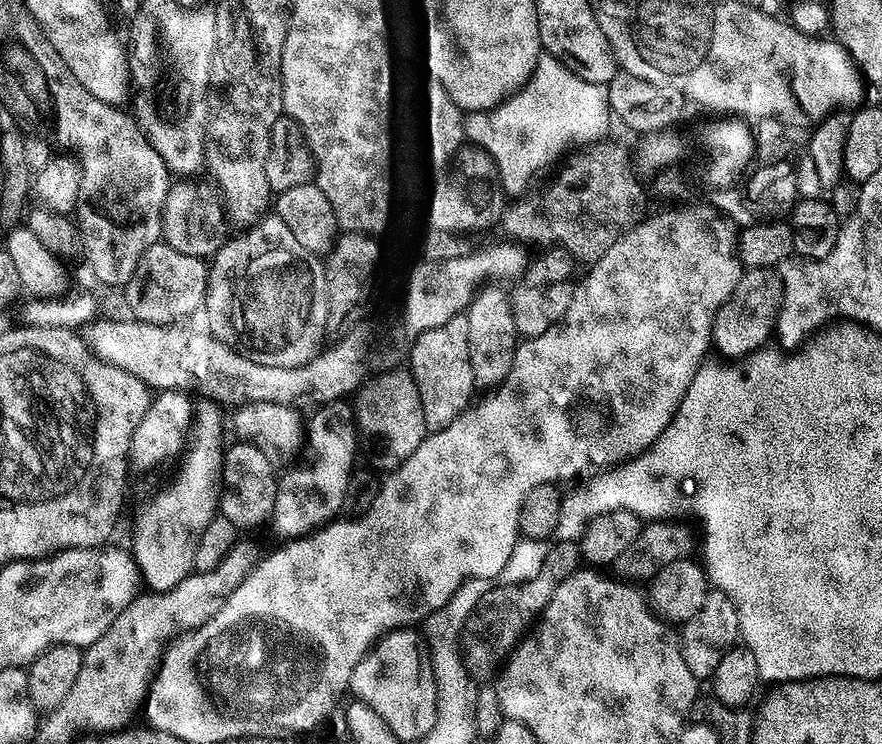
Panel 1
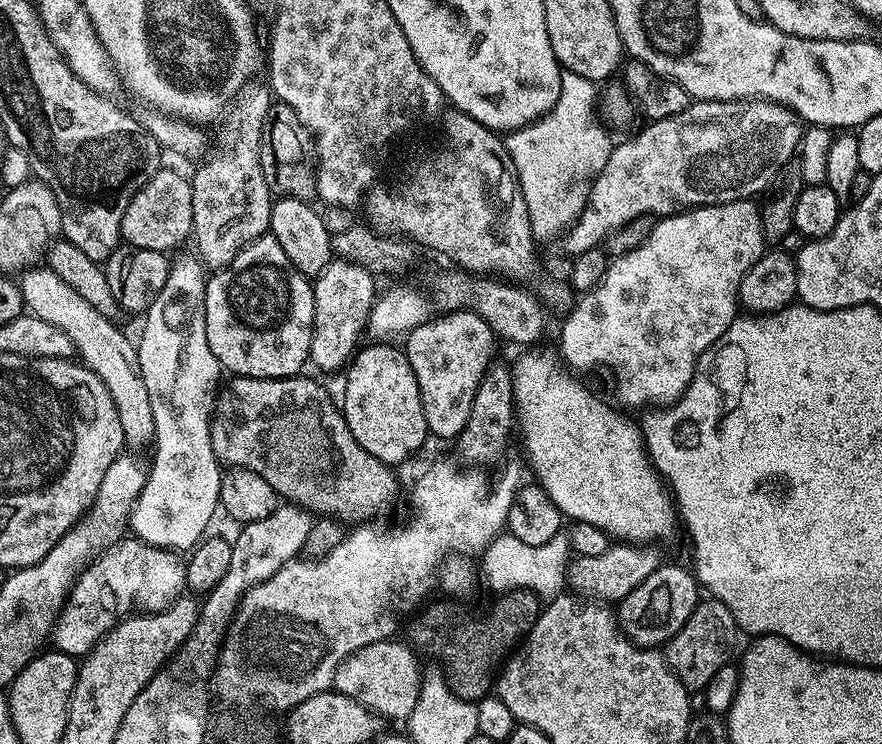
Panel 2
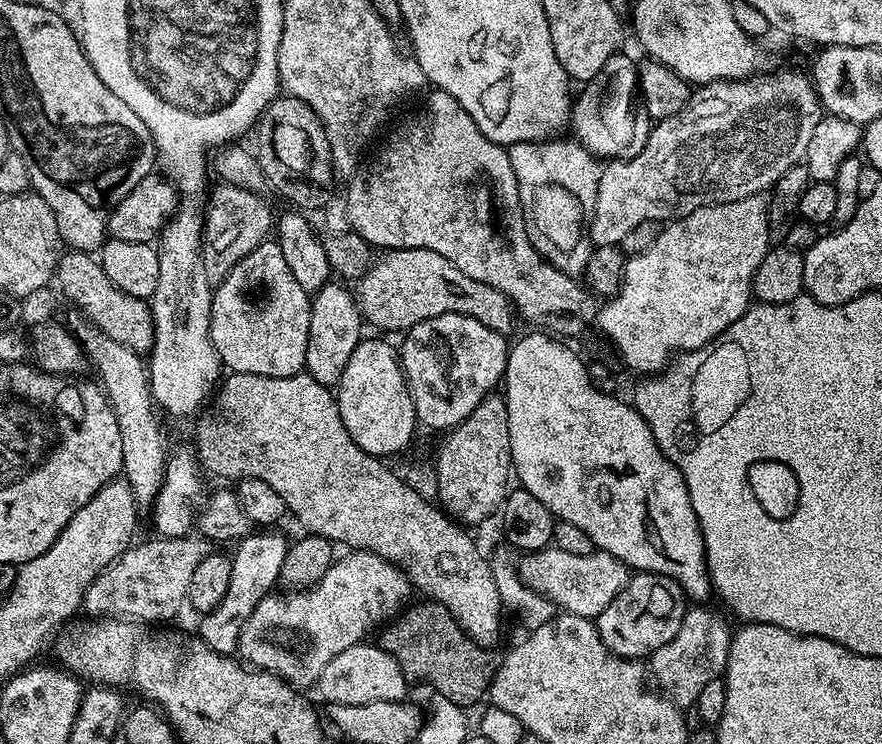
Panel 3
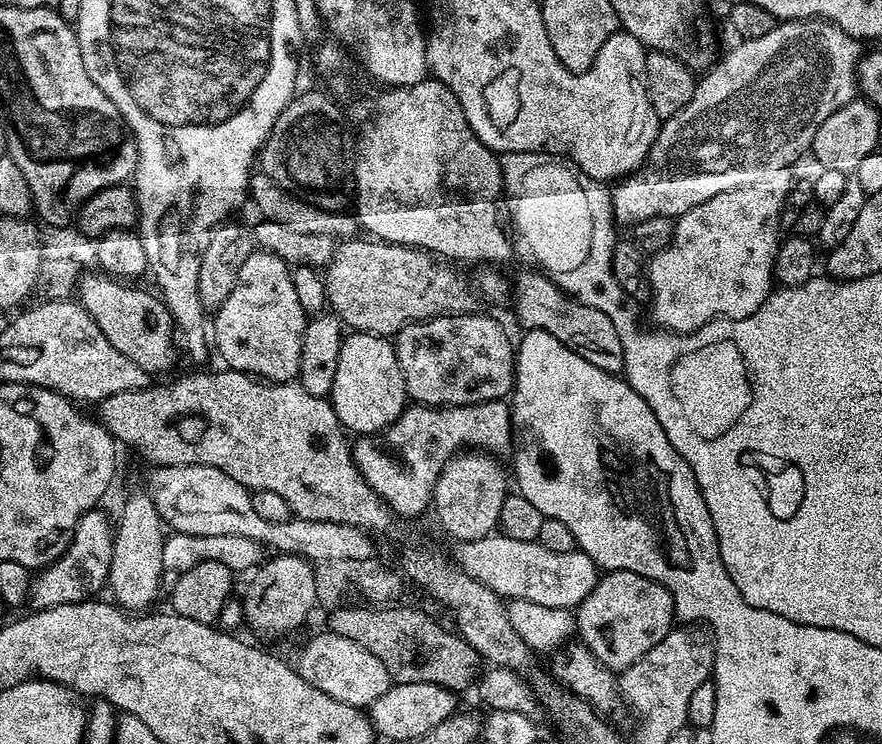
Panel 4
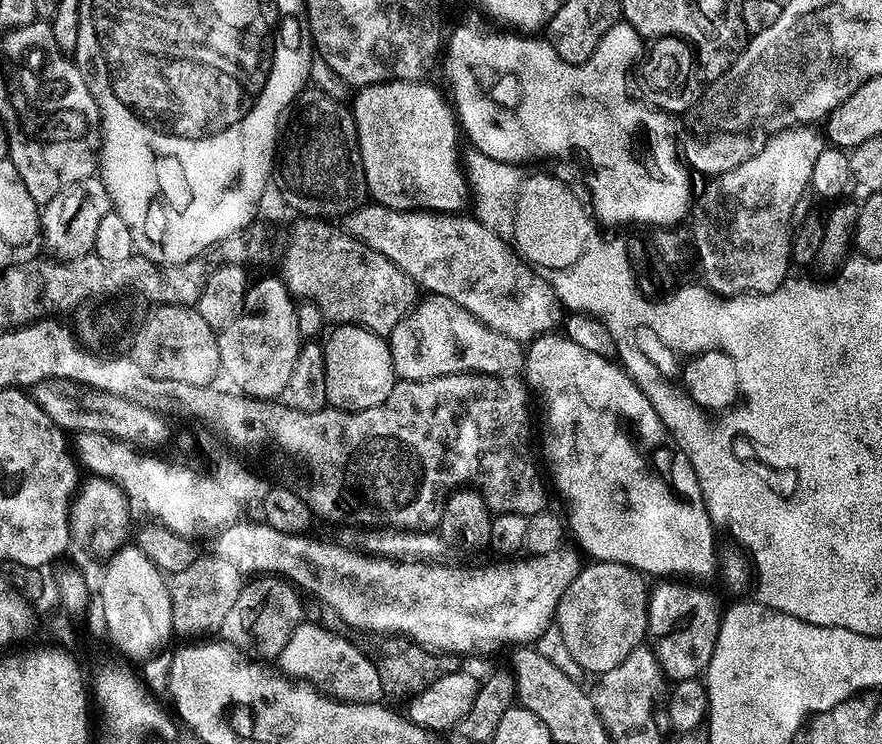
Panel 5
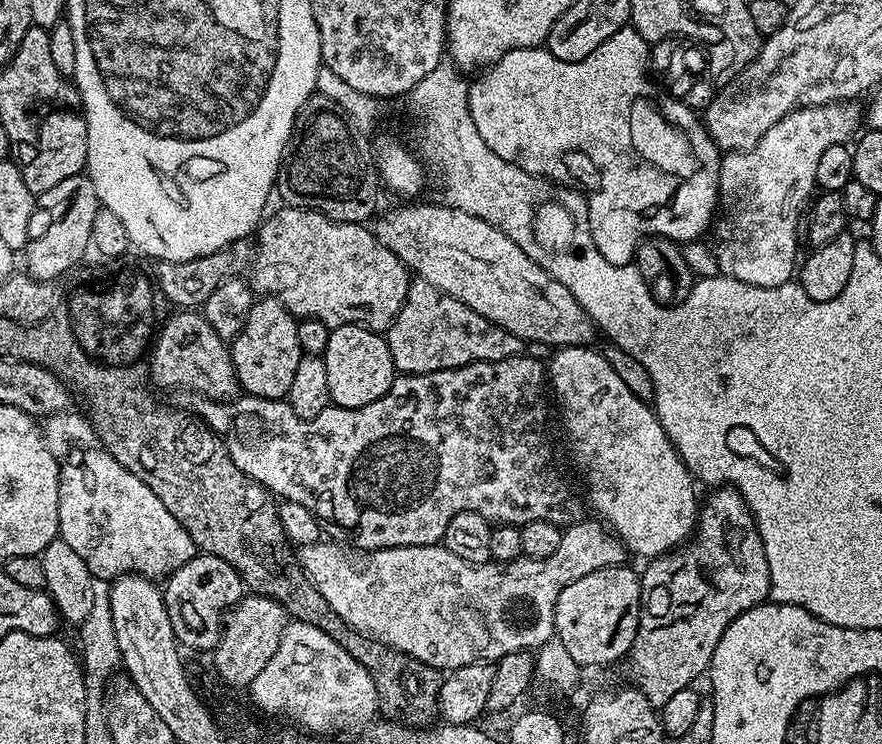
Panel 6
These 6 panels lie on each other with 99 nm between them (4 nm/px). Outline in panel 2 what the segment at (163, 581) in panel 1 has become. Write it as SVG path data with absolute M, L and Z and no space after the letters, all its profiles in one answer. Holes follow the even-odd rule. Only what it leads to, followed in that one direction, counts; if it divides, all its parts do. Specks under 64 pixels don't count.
M203 263L184 264L181 268L176 266L169 267L168 277L166 278L166 286L162 286L160 296L154 298L154 302L149 306L146 315L143 317L144 329L140 332L140 340L136 344L136 353L138 354L138 362L140 363L140 373L142 374L142 382L146 382L146 390L150 392L150 410L154 410L154 432L153 437L156 441L156 453L150 459L150 467L148 470L148 481L146 486L142 486L142 494L138 494L136 504L132 507L132 515L130 517L130 528L135 539L141 540L142 543L148 544L151 548L162 548L175 554L184 554L196 547L201 540L204 539L208 528L212 524L212 515L218 512L220 508L220 478L222 475L222 465L217 460L214 450L212 449L212 414L216 411L216 398L218 389L221 387L222 369L218 358L214 358L214 354L210 350L210 342L206 342L206 269Z

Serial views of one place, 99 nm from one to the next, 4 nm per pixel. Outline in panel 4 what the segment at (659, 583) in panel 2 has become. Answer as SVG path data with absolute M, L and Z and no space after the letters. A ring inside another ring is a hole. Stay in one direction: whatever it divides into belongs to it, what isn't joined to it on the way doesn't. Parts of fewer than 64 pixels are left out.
M618 570L617 572L605 571L599 577L596 588L575 609L576 632L579 643L585 644L606 667L613 670L629 668L642 654L654 650L662 638L666 638L668 632L673 631L676 605L672 603L670 590L642 574L634 574L630 570Z

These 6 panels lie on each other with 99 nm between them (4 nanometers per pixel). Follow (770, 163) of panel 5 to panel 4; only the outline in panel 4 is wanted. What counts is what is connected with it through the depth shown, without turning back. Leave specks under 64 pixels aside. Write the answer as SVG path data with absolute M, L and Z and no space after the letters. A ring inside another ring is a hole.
M785 170L775 172L772 176L762 178L762 182L753 182L750 186L742 186L738 190L726 190L726 194L714 194L706 202L694 206L694 210L686 210L686 214L675 217L672 230L672 240L661 252L655 253L652 260L646 264L646 283L650 289L650 305L652 304L652 316L657 320L661 329L669 332L693 332L702 326L706 326L712 320L741 320L750 314L754 314L765 302L774 288L774 262L776 261L776 251L780 249L782 239L782 229L780 227L780 211L788 197L788 191L792 189L794 176L791 171Z

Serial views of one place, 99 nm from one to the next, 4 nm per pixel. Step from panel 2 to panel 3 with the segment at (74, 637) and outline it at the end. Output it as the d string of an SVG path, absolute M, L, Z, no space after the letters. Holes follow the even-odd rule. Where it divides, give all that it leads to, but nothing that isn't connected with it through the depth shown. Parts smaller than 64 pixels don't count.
M189 534L187 536L165 536L155 538L156 540L144 540L133 543L119 558L98 578L94 578L92 585L84 595L83 611L89 612L92 618L127 618L133 622L149 622L148 620L168 620L181 607L185 607L188 599L188 583L190 574L202 563L214 550L213 541L199 535Z

